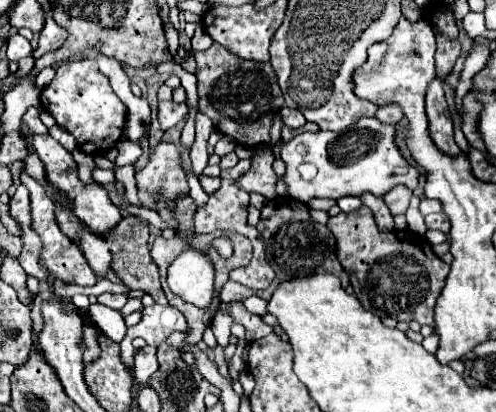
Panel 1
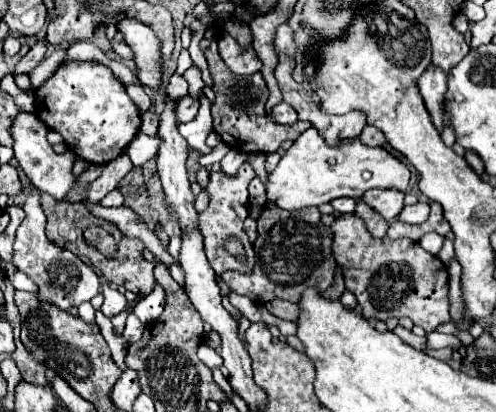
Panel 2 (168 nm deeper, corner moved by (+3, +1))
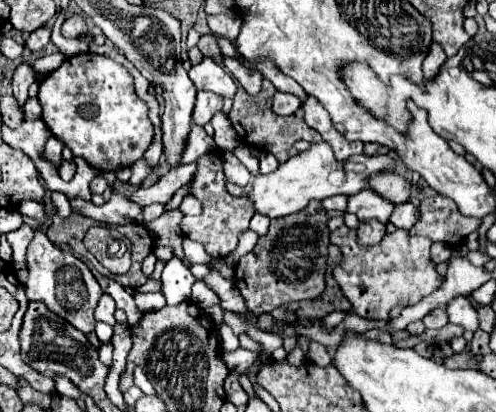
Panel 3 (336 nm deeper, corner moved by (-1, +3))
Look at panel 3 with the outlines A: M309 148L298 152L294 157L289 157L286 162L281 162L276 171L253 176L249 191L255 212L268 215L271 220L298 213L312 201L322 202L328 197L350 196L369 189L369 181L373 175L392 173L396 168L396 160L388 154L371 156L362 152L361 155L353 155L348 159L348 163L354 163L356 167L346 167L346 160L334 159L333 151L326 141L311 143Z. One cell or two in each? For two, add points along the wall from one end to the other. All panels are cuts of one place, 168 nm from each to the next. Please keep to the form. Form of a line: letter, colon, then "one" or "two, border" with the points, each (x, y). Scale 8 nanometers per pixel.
A: one

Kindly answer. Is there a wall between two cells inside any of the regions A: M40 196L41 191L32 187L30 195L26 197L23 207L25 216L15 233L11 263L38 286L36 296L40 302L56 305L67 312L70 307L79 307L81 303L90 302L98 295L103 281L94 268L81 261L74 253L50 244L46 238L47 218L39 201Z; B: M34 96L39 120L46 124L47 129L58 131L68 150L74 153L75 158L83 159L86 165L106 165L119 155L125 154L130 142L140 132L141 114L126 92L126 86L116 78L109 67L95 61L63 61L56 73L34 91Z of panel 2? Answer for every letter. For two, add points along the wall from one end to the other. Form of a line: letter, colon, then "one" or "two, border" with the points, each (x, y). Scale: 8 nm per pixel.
A: one
B: one

